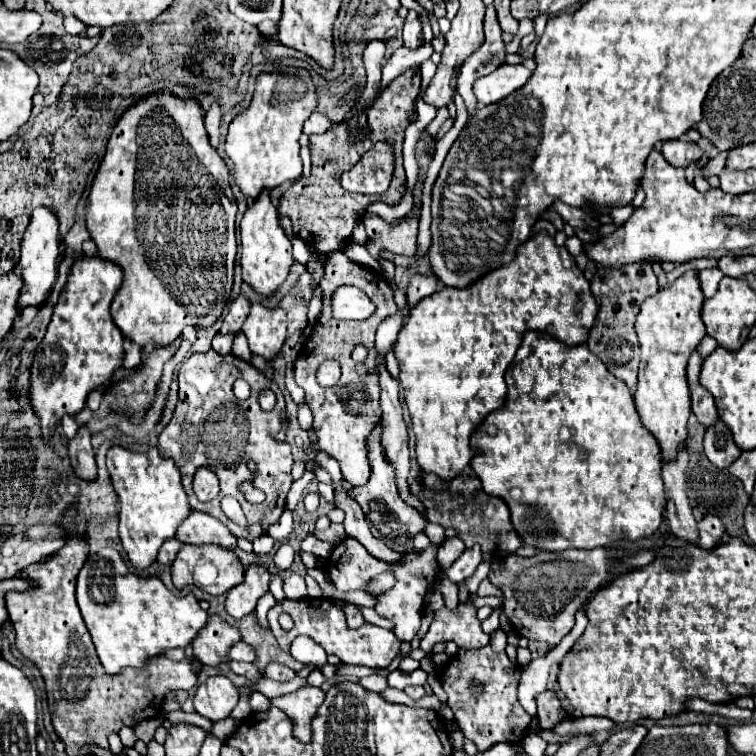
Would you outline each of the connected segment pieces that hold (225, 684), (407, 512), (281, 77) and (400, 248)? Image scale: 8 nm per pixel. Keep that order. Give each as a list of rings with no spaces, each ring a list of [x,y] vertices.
[[[223,674],[209,676],[203,684],[197,686],[193,704],[195,710],[209,720],[223,720],[239,702],[237,686]]]
[[[379,420],[375,424],[375,428],[371,430],[371,434],[367,438],[367,458],[371,464],[371,478],[367,480],[365,486],[355,488],[355,500],[359,502],[359,506],[365,512],[365,520],[371,528],[371,534],[375,538],[379,538],[381,542],[385,542],[391,550],[405,554],[413,548],[413,536],[423,530],[425,520],[413,506],[405,504],[399,496],[395,468],[389,462],[389,458],[385,456],[385,448],[383,448],[383,420]]]
[[[261,72],[255,82],[255,94],[245,112],[233,118],[227,130],[225,152],[235,164],[235,182],[245,196],[259,196],[261,190],[271,190],[285,180],[301,174],[299,136],[303,122],[317,108],[317,92],[313,80],[293,74]]]
[[[411,210],[403,224],[389,226],[383,218],[377,214],[365,214],[363,224],[367,228],[367,236],[373,240],[373,246],[369,248],[371,254],[379,254],[379,250],[389,250],[395,254],[411,256],[417,250],[417,224],[419,224],[419,212]]]

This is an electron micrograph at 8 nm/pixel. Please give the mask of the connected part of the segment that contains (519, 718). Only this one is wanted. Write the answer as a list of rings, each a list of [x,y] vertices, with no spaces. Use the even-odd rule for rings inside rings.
[[[495,630],[489,634],[489,644],[475,650],[459,648],[457,656],[447,662],[447,666],[439,672],[439,682],[443,690],[447,692],[447,704],[451,706],[455,720],[463,734],[475,742],[477,750],[487,750],[495,742],[509,742],[517,744],[523,740],[529,724],[529,716],[525,708],[517,700],[517,686],[521,672],[517,672],[517,666],[509,662],[505,656],[507,636],[503,630]],[[479,680],[485,684],[485,694],[479,698],[473,698],[469,694],[469,682]]]

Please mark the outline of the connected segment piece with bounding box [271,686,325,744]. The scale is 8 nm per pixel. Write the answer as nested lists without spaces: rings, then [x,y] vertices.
[[[305,686],[293,694],[271,698],[271,704],[281,708],[293,722],[293,736],[307,744],[311,742],[311,720],[315,718],[317,708],[323,704],[325,692],[321,688]]]

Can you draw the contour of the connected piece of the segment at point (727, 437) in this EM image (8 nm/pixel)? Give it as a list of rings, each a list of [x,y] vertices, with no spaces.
[[[717,418],[715,424],[711,424],[705,430],[705,456],[717,466],[717,468],[727,468],[733,460],[739,458],[741,450],[737,448],[731,430],[727,428],[727,424],[723,424],[721,418]]]

